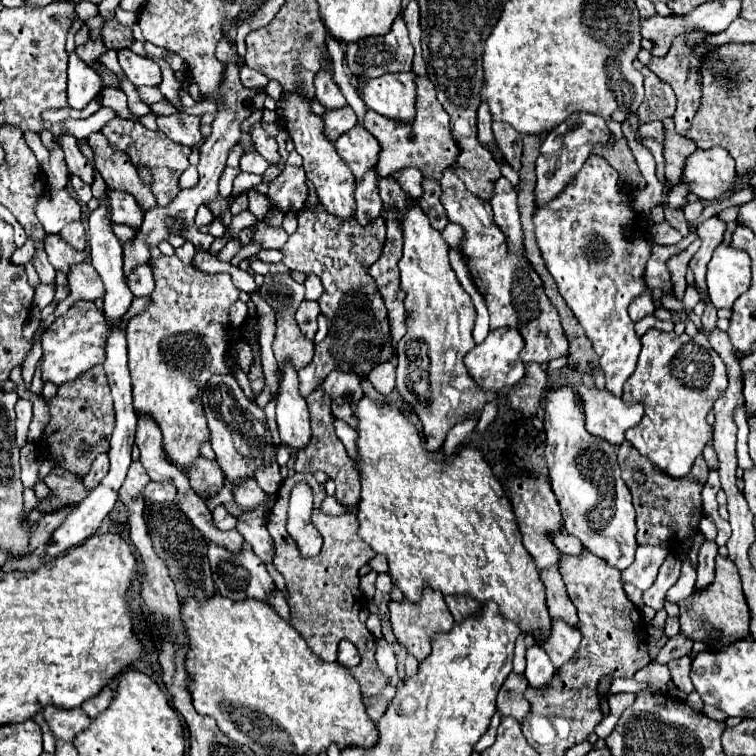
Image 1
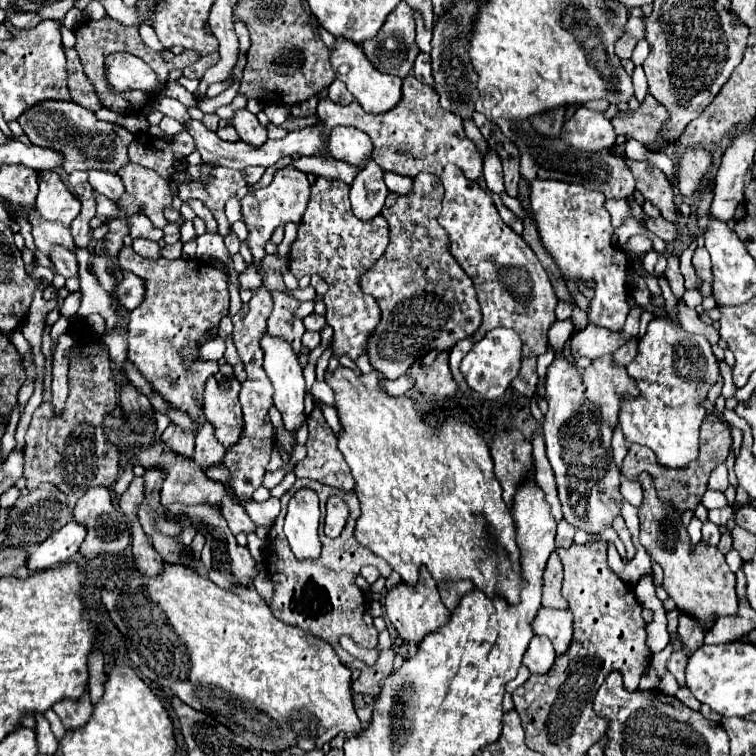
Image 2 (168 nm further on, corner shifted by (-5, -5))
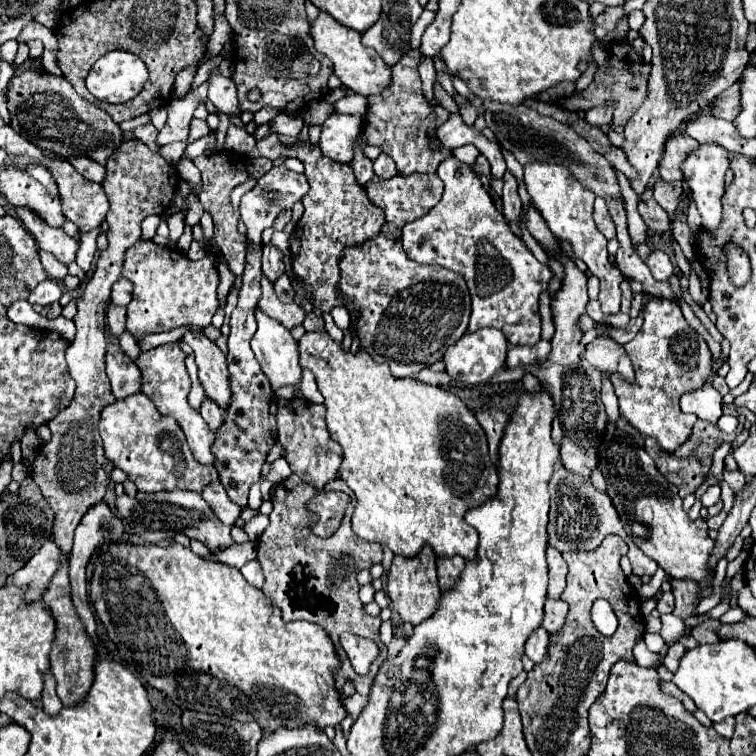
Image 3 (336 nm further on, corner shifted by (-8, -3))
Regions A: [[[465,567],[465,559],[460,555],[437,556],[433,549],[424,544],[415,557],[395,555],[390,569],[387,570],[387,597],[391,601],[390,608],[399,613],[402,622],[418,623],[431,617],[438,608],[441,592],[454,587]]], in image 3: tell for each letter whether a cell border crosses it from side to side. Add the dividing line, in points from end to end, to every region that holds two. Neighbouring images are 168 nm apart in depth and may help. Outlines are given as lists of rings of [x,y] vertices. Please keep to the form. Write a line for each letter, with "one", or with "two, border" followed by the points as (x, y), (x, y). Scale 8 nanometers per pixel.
A: two, border (437, 556), (436, 575), (441, 591)

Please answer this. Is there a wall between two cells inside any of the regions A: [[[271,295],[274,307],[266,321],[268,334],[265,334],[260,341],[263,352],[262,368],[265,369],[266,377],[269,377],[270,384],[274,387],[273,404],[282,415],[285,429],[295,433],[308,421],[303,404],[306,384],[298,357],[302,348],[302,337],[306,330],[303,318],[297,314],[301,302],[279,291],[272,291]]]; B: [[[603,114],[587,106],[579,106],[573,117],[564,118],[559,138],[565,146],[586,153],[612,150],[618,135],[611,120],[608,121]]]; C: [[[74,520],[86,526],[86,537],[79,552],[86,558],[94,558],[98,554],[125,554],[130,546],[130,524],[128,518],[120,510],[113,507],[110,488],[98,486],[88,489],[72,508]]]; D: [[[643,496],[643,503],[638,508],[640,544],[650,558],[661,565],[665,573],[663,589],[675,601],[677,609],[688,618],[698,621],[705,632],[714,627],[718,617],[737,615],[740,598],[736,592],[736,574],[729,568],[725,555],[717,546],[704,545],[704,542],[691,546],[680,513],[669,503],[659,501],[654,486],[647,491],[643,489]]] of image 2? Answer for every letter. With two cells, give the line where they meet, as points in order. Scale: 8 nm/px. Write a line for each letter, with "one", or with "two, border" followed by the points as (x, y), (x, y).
A: two, border (268, 334), (283, 338), (288, 342), (292, 350), (298, 354)
B: one
C: one
D: one

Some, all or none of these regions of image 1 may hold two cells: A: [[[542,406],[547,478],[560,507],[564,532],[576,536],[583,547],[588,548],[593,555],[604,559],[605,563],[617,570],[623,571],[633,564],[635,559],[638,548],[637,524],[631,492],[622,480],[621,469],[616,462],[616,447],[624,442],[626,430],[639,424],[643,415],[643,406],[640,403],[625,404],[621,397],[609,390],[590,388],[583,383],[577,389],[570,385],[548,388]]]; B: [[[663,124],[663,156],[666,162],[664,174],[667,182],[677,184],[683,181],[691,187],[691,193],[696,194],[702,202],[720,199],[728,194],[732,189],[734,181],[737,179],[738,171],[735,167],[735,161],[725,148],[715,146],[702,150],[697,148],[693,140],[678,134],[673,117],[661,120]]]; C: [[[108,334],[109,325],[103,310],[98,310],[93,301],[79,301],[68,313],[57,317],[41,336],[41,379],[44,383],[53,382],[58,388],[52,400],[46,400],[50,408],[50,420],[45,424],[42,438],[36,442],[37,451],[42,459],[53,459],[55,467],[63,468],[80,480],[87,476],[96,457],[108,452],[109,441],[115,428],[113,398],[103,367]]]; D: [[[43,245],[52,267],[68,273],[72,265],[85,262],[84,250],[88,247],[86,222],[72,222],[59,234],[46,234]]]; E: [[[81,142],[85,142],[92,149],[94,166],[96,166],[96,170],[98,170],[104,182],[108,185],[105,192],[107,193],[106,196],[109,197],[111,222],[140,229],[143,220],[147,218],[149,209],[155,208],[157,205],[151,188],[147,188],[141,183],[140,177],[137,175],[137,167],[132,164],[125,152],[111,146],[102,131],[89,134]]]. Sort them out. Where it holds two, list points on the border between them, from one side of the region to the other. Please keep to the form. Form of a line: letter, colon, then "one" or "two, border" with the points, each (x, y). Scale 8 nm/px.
A: two, border (577, 389), (577, 394), (582, 402), (585, 428), (593, 435), (606, 439), (615, 447)
B: two, border (697, 148), (684, 161), (680, 176), (681, 180)
C: two, border (102, 365), (96, 363), (73, 379), (64, 381), (58, 386)
D: two, border (61, 233), (64, 239), (78, 250), (83, 251)
E: two, border (108, 186), (122, 188), (127, 191), (146, 213)

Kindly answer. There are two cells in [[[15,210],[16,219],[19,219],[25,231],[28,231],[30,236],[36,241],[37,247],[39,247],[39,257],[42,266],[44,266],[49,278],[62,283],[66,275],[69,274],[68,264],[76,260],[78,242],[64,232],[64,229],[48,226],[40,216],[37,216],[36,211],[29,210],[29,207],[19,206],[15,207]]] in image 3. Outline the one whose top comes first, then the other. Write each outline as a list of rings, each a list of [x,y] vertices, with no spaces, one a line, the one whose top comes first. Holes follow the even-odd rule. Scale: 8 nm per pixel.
[[[15,207],[16,219],[28,231],[30,236],[36,241],[39,250],[48,251],[48,254],[54,255],[58,261],[68,266],[76,260],[78,252],[78,242],[64,232],[60,227],[48,226],[36,211],[29,210],[29,207]]]
[[[39,250],[39,257],[49,278],[62,283],[66,275],[69,274],[68,266],[58,261],[54,255],[48,254],[48,251]]]

